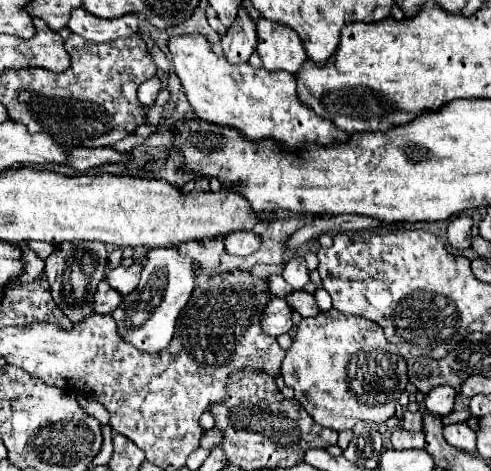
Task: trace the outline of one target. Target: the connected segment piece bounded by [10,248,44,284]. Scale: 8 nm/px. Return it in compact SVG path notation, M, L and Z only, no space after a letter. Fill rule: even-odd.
M22 248L22 262L22 274L10 284L32 284L34 280L40 280L40 276L44 274L44 260L40 260L30 248Z

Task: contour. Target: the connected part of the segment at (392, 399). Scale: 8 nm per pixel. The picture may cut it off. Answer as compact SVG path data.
M338 310L302 318L292 338L292 346L286 350L282 362L282 378L286 386L294 388L294 398L302 404L302 408L320 426L332 428L336 432L350 430L356 420L368 420L374 424L386 422L394 416L396 402L408 384L406 360L396 352L396 348L392 348L392 344L388 344L382 328L360 316L344 316Z

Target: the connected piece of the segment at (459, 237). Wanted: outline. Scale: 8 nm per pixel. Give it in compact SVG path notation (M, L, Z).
M458 214L450 220L448 224L448 242L456 250L466 250L470 248L470 228L474 220L468 214Z

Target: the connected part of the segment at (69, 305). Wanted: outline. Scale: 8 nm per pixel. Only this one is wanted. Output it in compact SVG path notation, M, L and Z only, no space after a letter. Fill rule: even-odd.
M76 242L76 244L58 244L54 252L46 258L46 276L50 282L52 298L56 306L72 324L80 324L84 318L94 314L94 292L96 284L104 278L108 262L108 248L100 242Z

